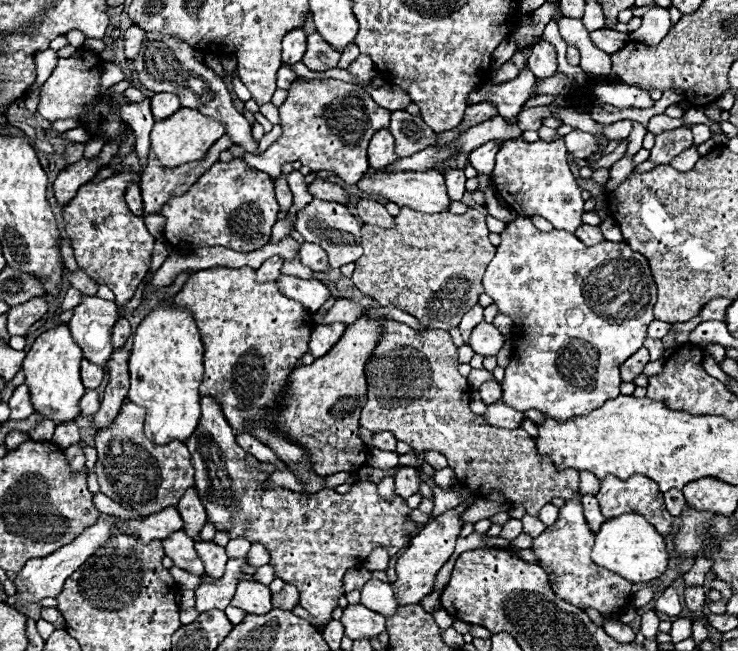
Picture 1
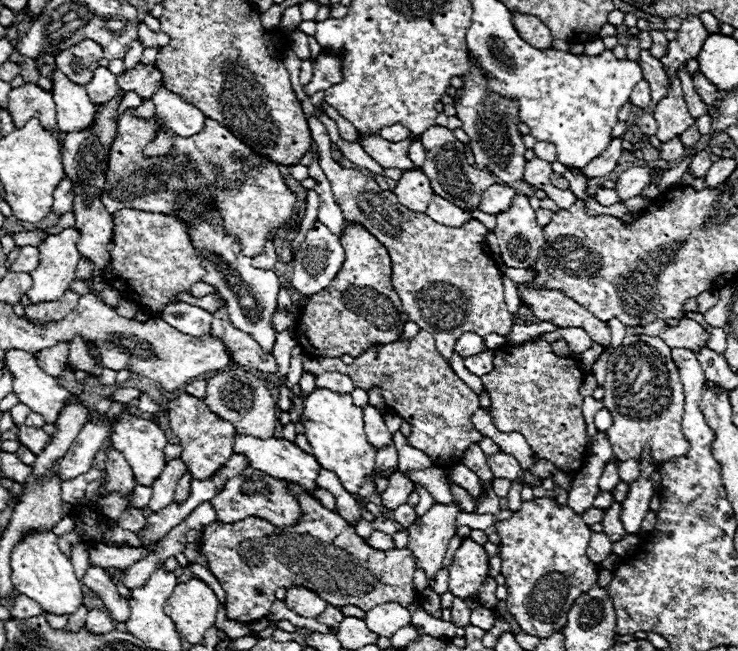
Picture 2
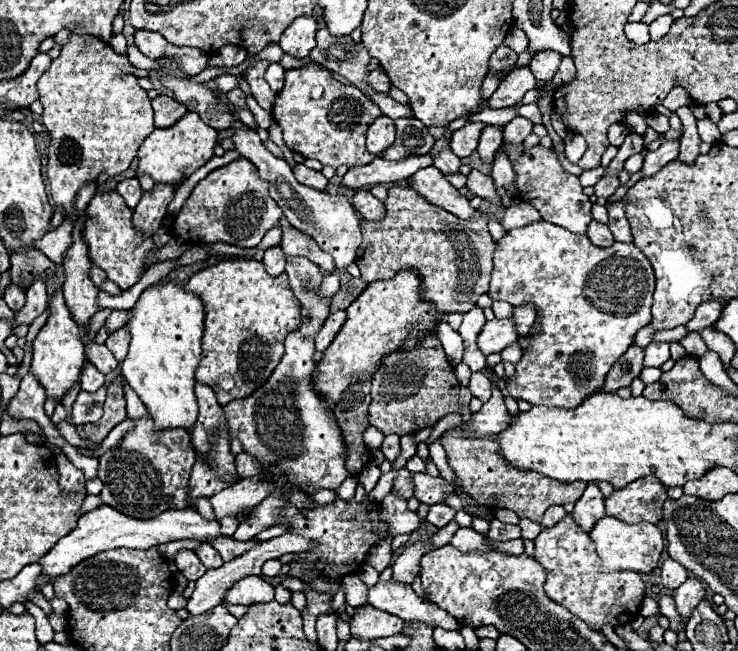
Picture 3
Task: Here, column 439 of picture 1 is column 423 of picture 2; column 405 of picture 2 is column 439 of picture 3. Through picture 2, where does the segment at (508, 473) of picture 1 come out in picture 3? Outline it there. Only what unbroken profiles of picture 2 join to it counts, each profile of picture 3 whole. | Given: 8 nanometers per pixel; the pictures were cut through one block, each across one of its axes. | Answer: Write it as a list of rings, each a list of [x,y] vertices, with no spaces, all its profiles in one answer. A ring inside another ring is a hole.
[[[426,336],[418,350],[398,352],[386,356],[386,362],[378,368],[372,380],[372,404],[368,410],[370,424],[388,434],[414,434],[446,414],[462,414],[462,422],[472,418],[468,408],[458,408],[458,390],[460,382],[454,376],[454,366],[446,358],[442,344],[436,336]]]

